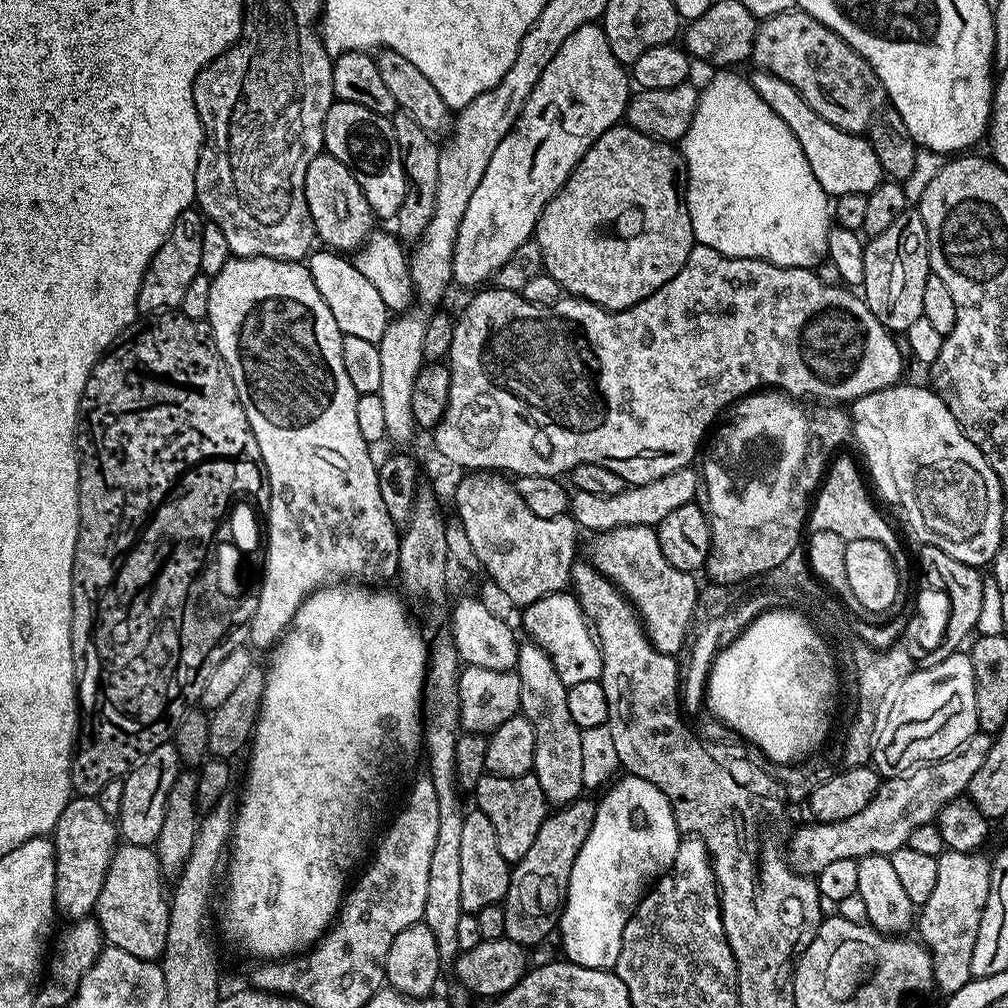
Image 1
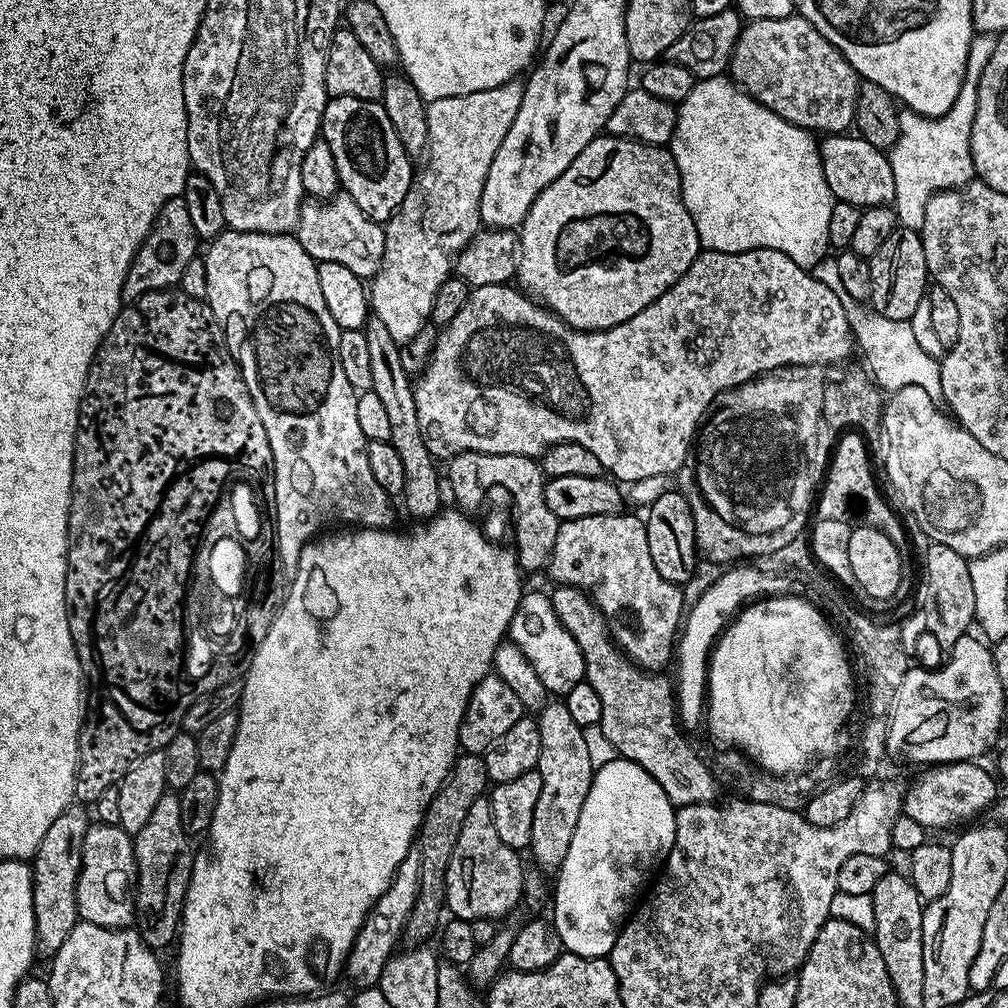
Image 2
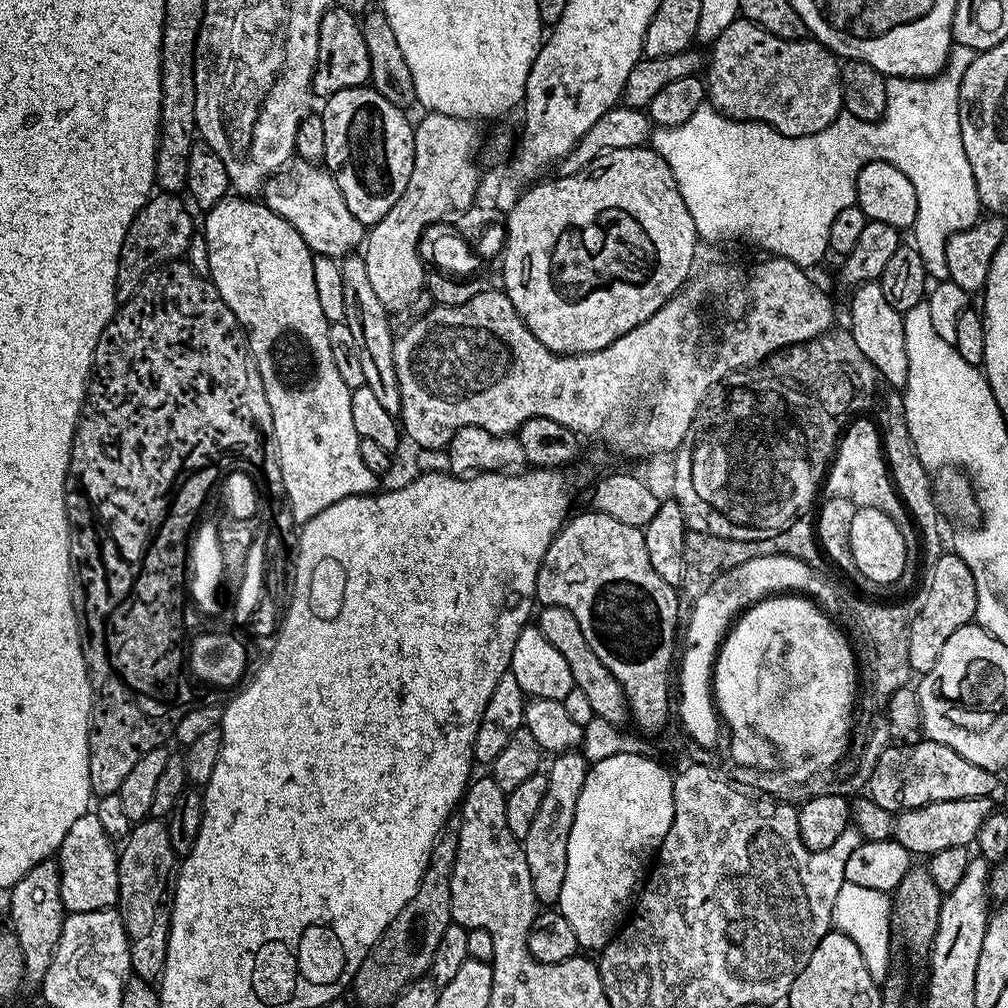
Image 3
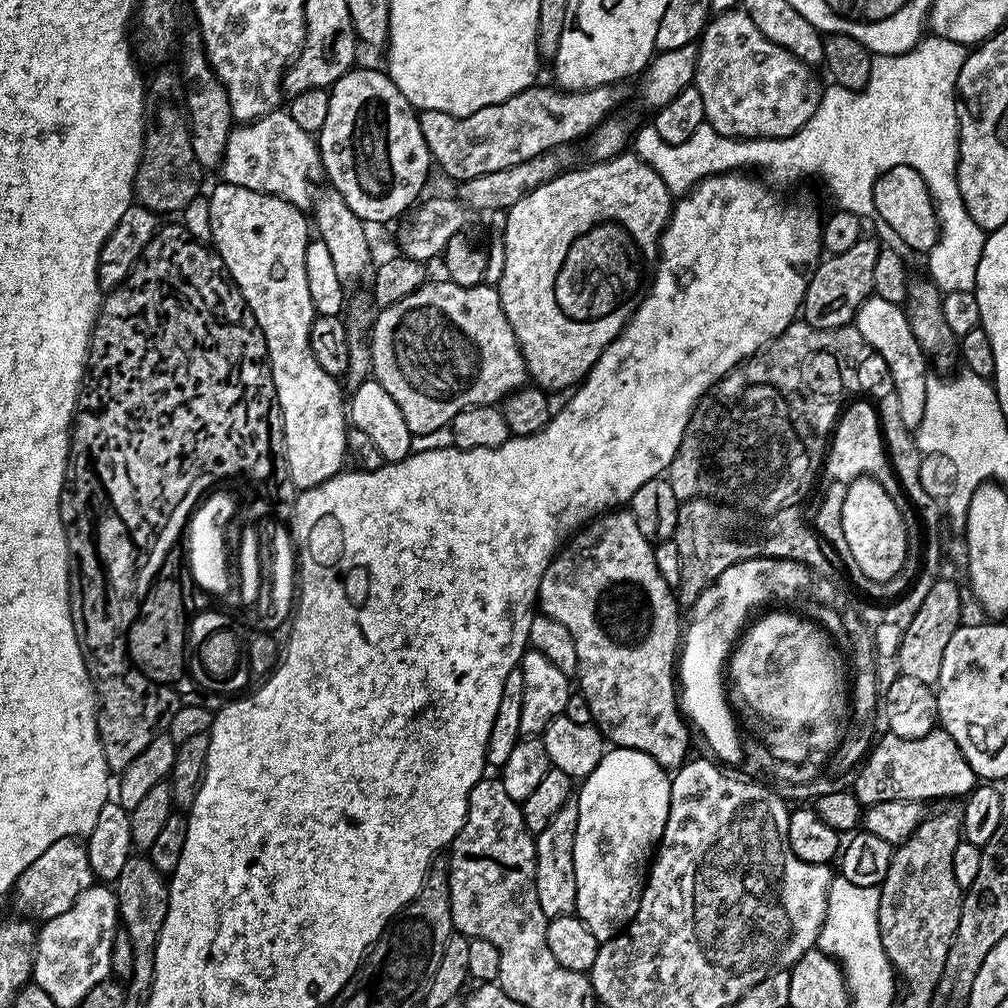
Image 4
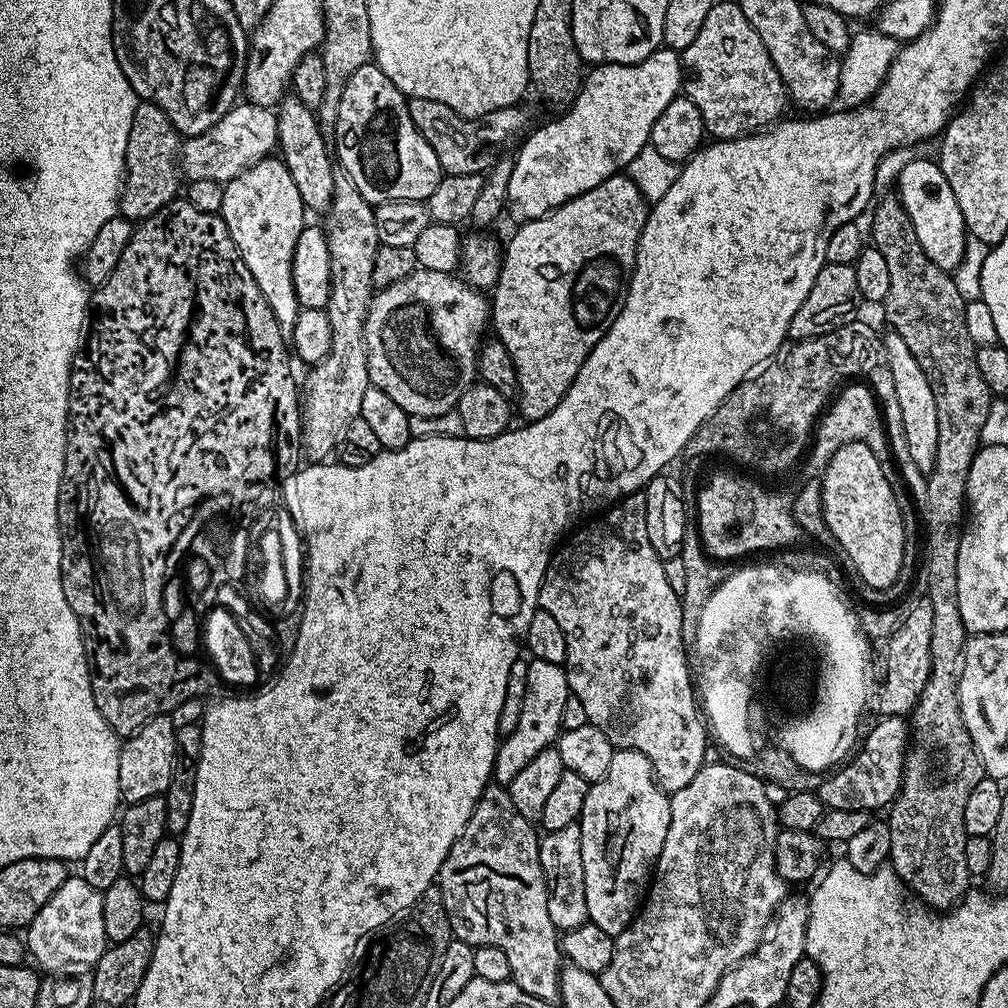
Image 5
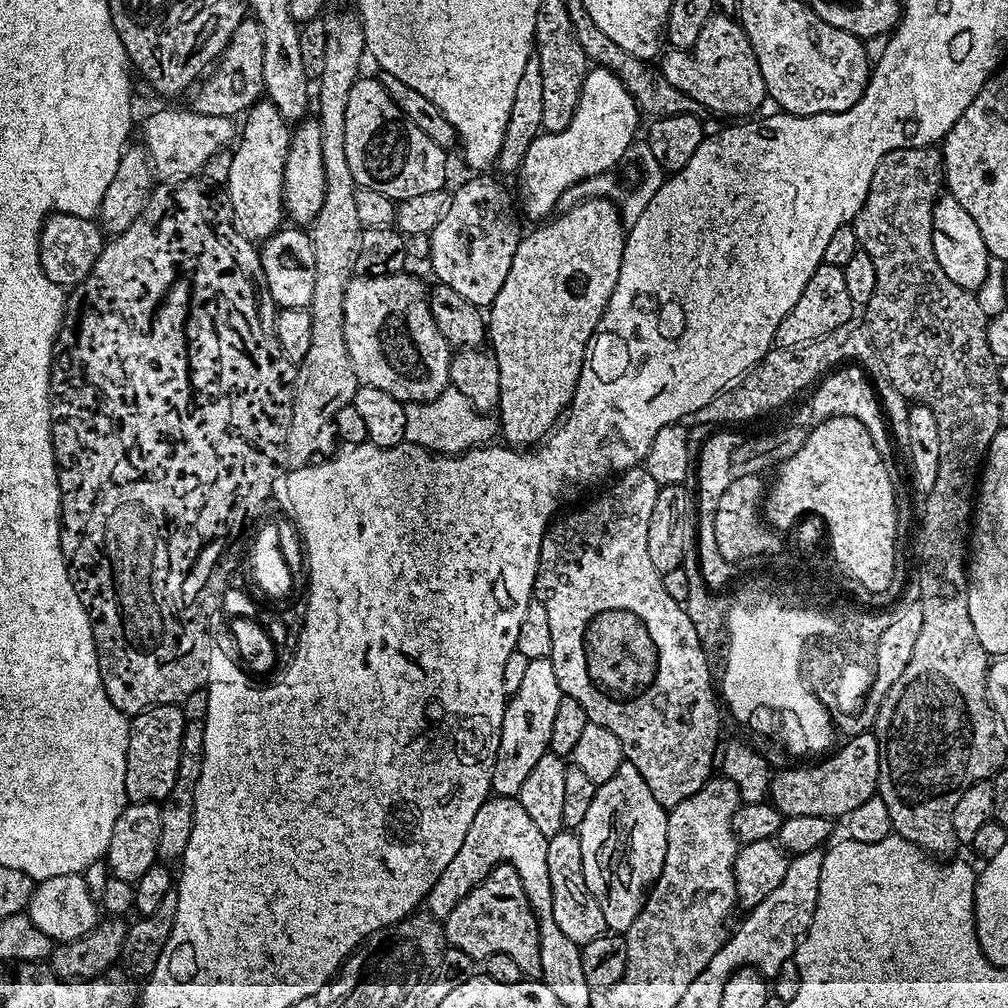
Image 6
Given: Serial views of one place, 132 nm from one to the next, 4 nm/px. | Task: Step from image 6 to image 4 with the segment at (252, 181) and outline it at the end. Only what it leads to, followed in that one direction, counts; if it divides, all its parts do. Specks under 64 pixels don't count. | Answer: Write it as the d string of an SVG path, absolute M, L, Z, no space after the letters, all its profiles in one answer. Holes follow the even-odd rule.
M218 183L208 196L210 206L211 243L221 256L229 279L235 284L246 306L257 319L269 350L269 366L273 372L278 406L284 427L282 457L288 464L288 476L297 490L313 488L336 476L345 467L348 451L346 434L350 427L346 419L346 396L340 393L341 381L326 374L310 350L310 326L318 313L310 302L310 285L306 283L306 250L310 239L310 220L301 209L270 193L260 193L243 186Z

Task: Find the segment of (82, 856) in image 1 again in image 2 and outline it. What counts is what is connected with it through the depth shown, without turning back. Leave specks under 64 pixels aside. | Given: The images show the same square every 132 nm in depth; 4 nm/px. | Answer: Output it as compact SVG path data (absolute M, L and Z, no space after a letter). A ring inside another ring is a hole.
M76 802L69 804L66 810L62 810L62 814L58 814L58 818L54 818L35 856L31 857L36 951L41 957L51 958L58 950L62 950L62 942L70 938L70 932L78 922L76 887L82 866L82 846L86 842L86 830L89 827L89 809Z

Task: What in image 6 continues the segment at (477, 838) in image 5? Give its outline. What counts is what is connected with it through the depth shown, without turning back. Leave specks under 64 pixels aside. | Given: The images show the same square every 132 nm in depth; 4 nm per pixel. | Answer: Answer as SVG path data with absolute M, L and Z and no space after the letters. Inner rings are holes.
M500 864L478 886L450 910L450 914L443 917L442 927L444 930L445 941L451 947L462 950L470 954L472 959L482 962L490 954L510 954L518 966L522 966L525 977L536 978L540 976L542 970L542 950L540 949L540 921L536 919L536 913L532 911L530 902L526 898L526 890L522 886L522 878L518 870L514 870L512 864Z

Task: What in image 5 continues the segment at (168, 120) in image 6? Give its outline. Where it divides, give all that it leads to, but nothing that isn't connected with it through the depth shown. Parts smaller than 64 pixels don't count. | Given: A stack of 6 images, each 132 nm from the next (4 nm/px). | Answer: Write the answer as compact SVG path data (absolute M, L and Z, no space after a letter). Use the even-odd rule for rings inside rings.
M240 102L210 130L187 137L183 141L180 155L181 173L190 182L210 180L225 184L240 176L251 165L267 159L278 145L275 111L257 104Z

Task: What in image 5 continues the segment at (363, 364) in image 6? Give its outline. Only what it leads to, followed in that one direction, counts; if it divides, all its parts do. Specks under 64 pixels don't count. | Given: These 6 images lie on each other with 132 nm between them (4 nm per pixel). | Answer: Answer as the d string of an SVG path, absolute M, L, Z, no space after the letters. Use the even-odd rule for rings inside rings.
M417 267L416 271L411 272L406 278L402 278L402 282L394 282L394 286L386 286L377 291L370 302L368 313L364 319L364 337L366 338L366 354L368 355L368 383L371 387L382 390L382 394L390 394L390 398L394 398L394 402L398 402L398 406L402 406L402 410L406 410L409 417L441 416L451 412L460 401L460 395L463 394L469 384L473 383L474 377L477 375L478 349L482 343L482 337L485 335L485 333L483 334L484 328L486 332L489 324L490 304L481 289L472 287L465 283L459 275L451 272L438 273L437 270Z

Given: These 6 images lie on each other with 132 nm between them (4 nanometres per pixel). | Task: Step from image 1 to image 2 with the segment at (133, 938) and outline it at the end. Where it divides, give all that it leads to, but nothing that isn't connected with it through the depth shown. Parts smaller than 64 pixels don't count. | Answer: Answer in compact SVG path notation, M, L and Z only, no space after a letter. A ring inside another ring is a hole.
M93 823L86 830L86 842L82 846L82 866L76 887L76 905L78 906L79 919L83 923L102 926L103 928L131 929L136 923L135 883L136 855L134 854L133 833L126 831L119 824Z

